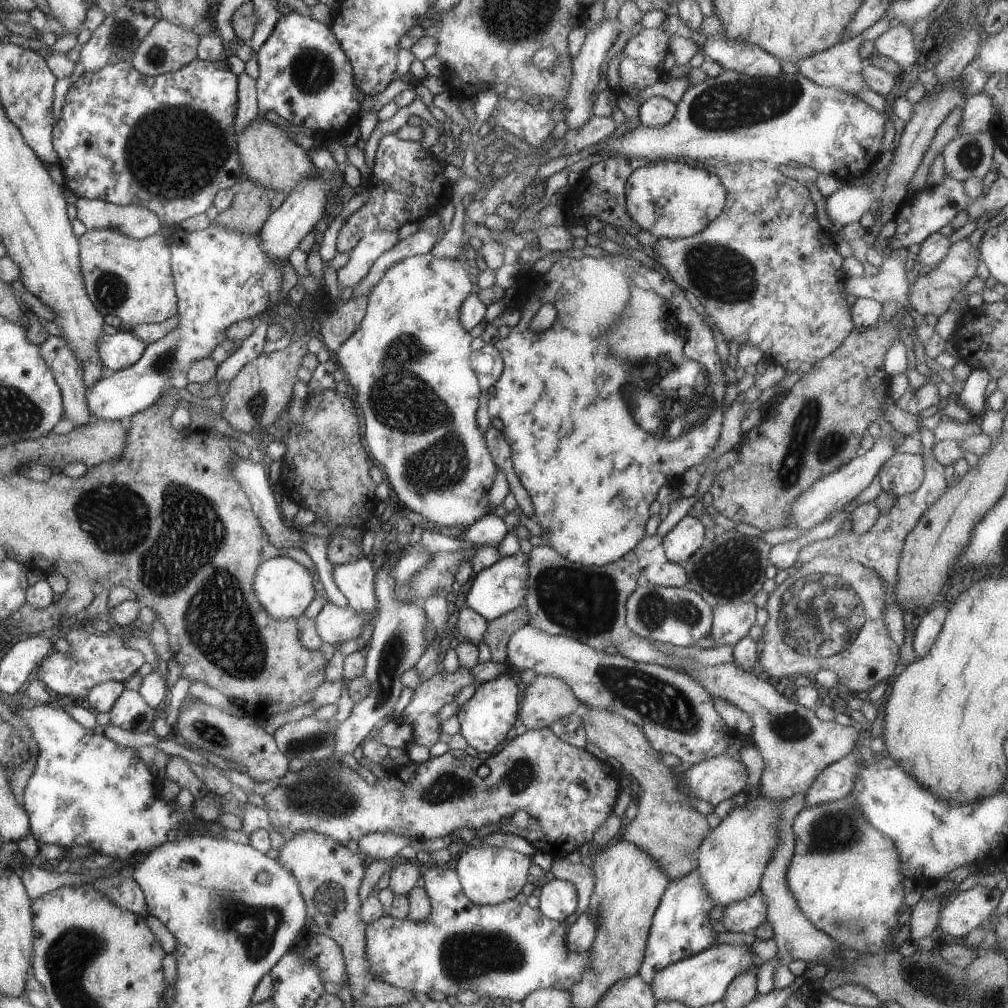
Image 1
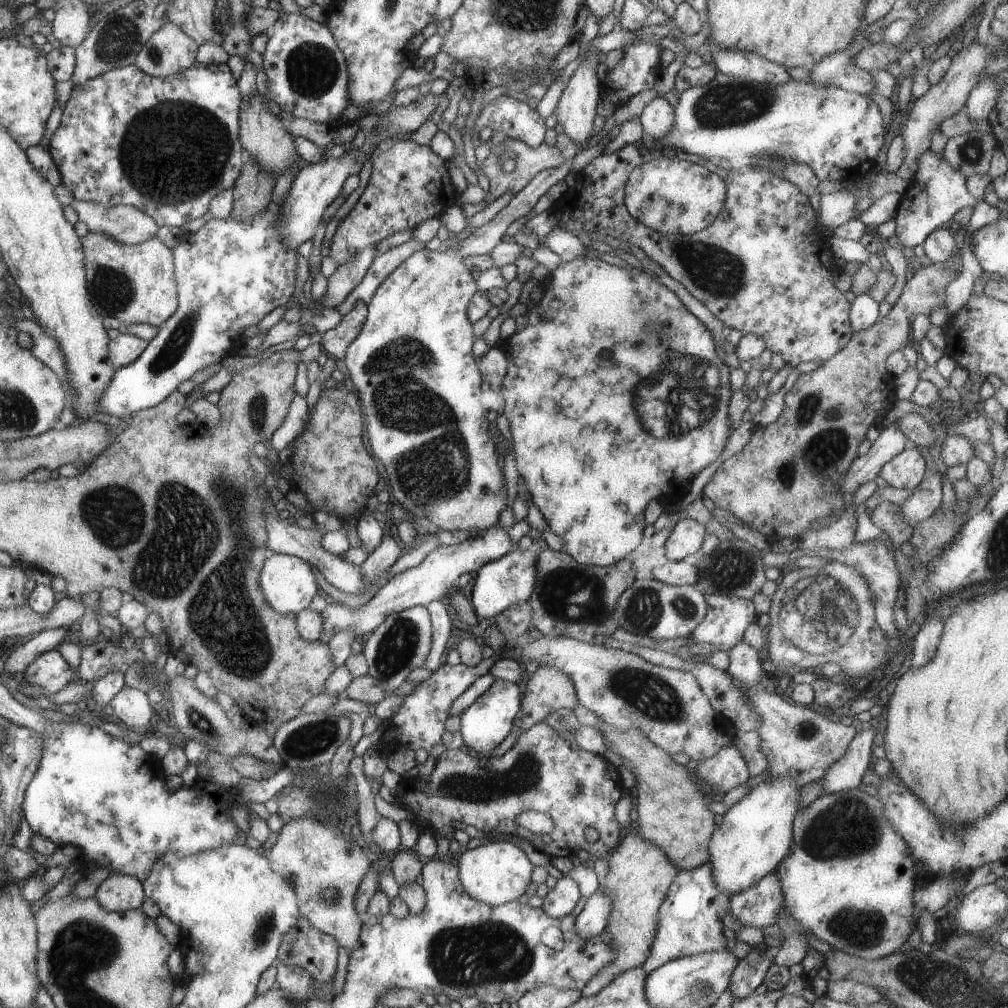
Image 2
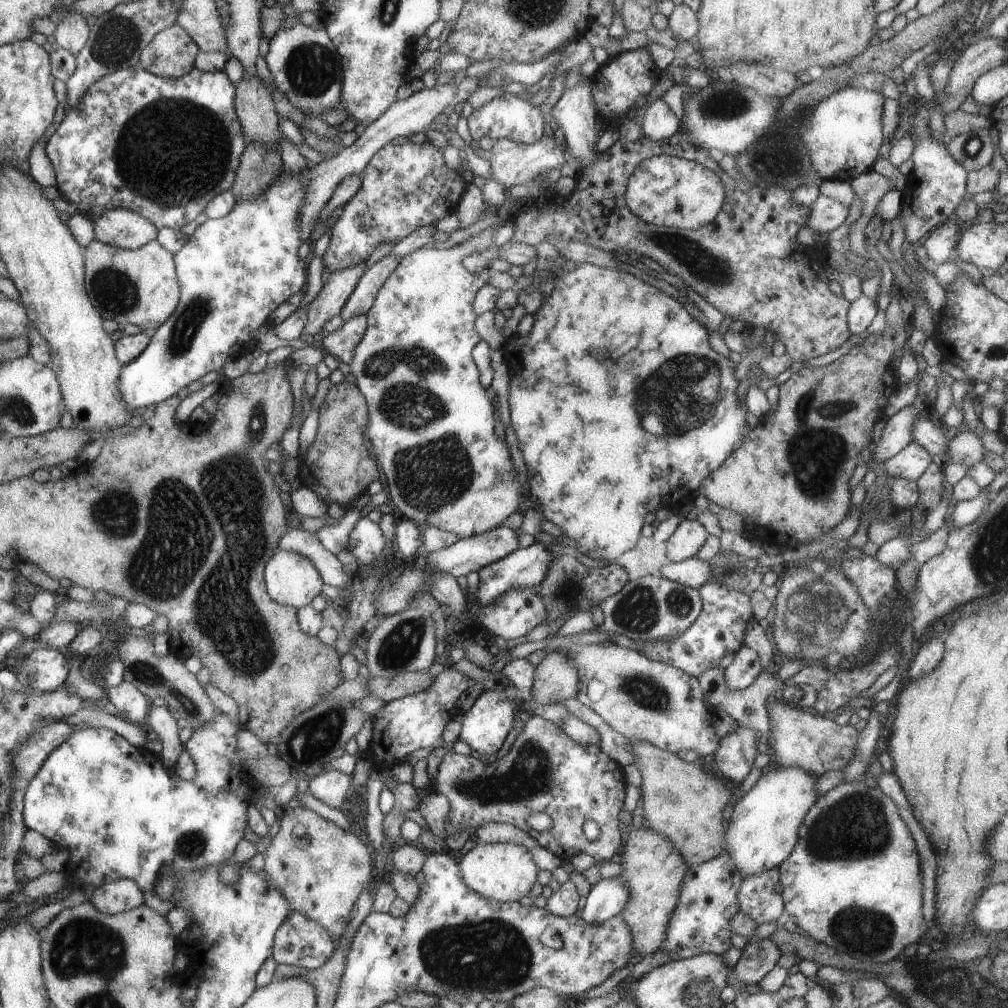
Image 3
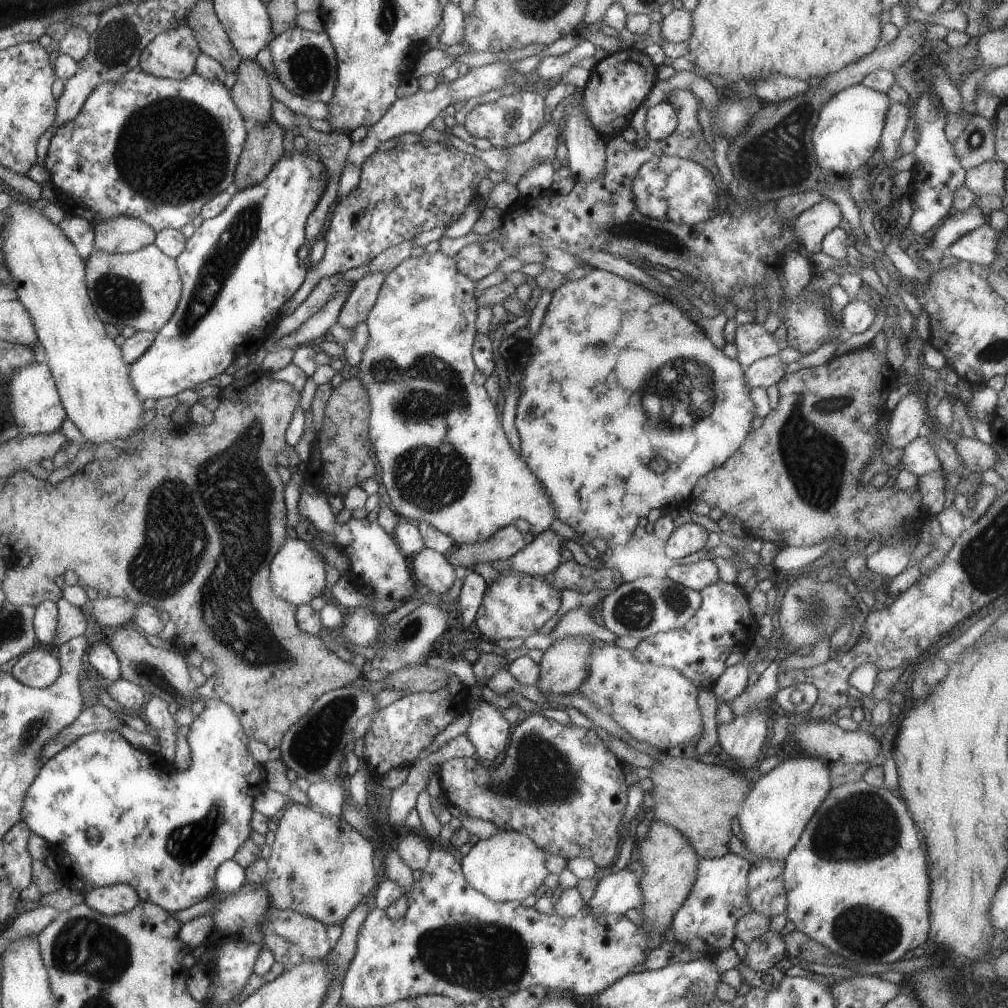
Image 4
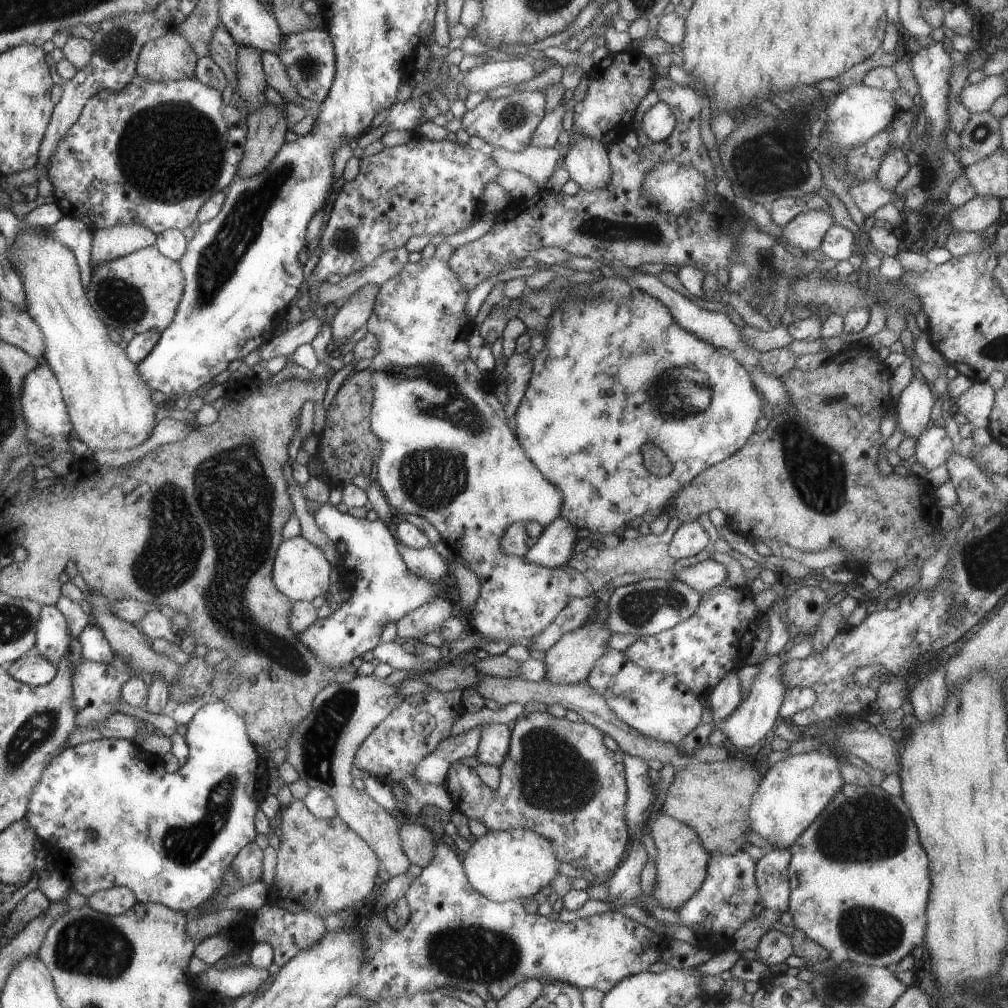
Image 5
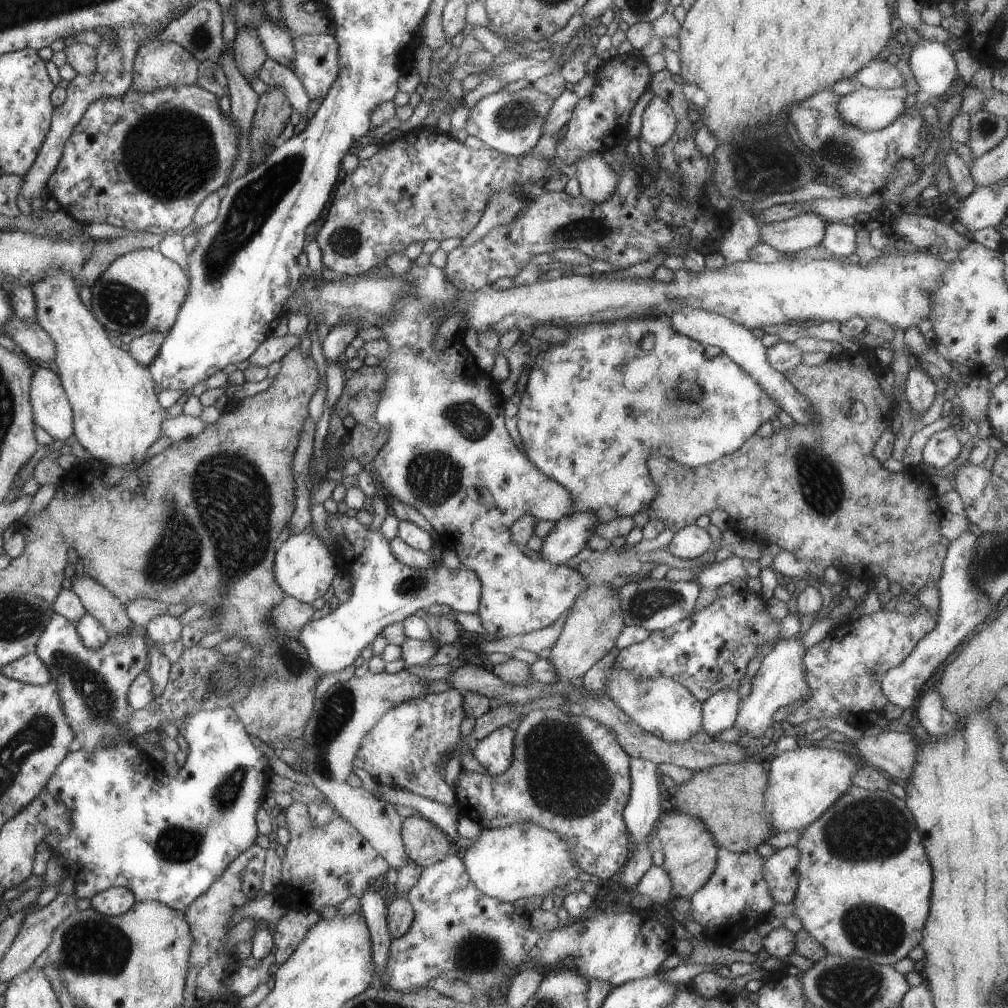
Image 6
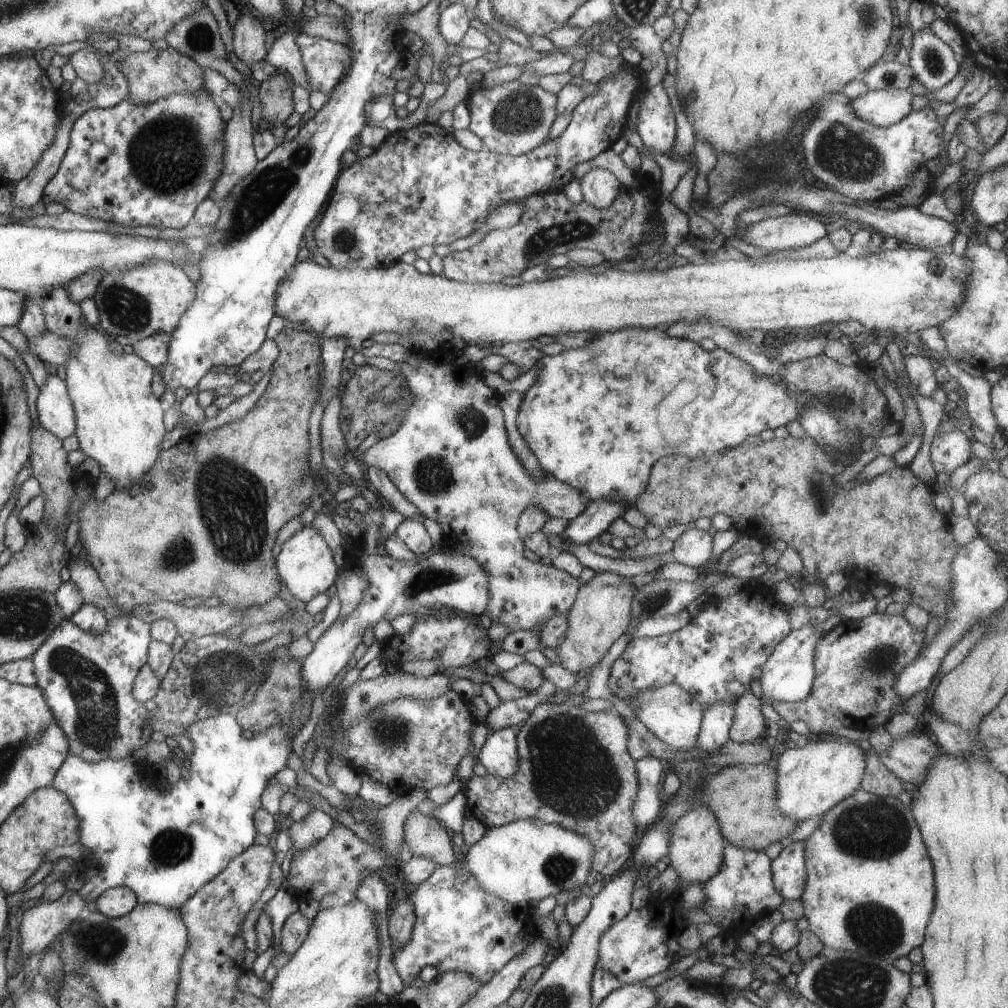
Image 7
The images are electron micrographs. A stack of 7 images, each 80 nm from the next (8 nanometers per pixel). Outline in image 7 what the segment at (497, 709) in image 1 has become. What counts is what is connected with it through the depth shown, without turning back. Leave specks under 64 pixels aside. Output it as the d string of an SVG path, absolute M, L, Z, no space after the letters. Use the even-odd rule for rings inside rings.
M512 728L489 732L479 758L487 774L512 779L519 769L517 735Z

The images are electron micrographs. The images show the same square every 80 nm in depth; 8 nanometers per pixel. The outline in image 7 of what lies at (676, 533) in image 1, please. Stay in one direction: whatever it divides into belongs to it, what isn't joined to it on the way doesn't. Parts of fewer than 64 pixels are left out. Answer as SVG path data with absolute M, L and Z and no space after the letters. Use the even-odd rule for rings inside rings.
M688 529L675 541L672 556L676 562L701 569L712 558L712 536L702 529Z

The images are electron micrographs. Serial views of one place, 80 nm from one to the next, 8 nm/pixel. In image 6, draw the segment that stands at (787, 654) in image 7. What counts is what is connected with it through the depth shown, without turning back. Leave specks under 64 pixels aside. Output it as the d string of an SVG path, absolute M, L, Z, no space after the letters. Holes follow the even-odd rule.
M790 637L778 640L770 653L764 656L760 667L752 681L750 696L739 702L739 711L734 727L743 730L743 736L764 736L766 729L774 724L772 715L782 708L796 701L808 699L810 687L806 680L804 657L806 649L801 637Z

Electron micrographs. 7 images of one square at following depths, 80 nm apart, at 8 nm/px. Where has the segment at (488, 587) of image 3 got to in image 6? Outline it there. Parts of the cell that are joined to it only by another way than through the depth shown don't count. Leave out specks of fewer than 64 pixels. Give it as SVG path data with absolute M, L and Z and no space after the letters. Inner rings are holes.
M576 511L561 518L552 533L544 538L542 550L536 557L557 565L564 565L588 546L599 522L594 513Z

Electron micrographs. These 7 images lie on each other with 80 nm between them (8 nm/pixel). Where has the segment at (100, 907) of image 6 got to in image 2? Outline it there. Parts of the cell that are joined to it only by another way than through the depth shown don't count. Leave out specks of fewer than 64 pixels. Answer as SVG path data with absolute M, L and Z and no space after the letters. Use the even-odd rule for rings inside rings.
M112 874L102 881L94 896L108 911L126 913L140 909L146 901L146 889L132 875Z

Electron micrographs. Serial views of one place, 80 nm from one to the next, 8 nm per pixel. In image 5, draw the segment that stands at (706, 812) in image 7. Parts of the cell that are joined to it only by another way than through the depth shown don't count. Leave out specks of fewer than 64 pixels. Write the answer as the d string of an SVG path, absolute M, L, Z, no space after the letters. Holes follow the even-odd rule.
M662 812L656 816L650 827L649 831L658 851L655 861L657 885L652 896L662 907L676 910L702 886L711 854L704 848L703 842L691 826L680 822L680 819L672 818L669 814Z

